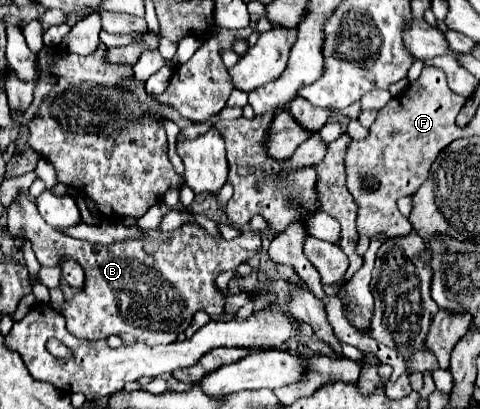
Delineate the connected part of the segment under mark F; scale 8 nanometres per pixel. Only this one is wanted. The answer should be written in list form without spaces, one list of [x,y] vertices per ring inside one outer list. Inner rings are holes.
[[[424,66],[418,80],[410,82],[406,92],[394,100],[396,106],[384,106],[378,112],[378,120],[370,128],[370,136],[366,140],[352,140],[348,154],[346,154],[346,172],[348,172],[348,188],[354,200],[358,202],[358,232],[366,236],[376,236],[382,232],[386,238],[390,236],[404,236],[412,232],[412,224],[406,216],[398,212],[396,200],[400,196],[412,196],[420,184],[426,180],[430,164],[436,160],[438,152],[446,148],[450,142],[454,142],[460,136],[460,128],[456,126],[456,116],[460,108],[464,106],[464,96],[450,92],[446,84],[445,73],[436,66]]]

